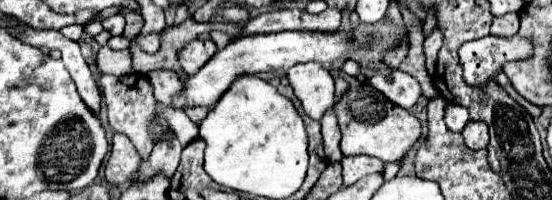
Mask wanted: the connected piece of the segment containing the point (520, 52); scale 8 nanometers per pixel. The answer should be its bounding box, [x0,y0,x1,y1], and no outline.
[460,35,532,89]

